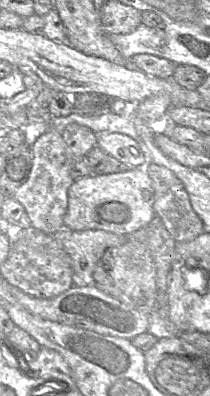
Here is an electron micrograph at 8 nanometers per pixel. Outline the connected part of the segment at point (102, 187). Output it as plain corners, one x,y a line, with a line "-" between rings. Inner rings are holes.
145,168
83,177
68,189
68,208
64,227
73,231
103,230
129,235
146,227
155,217
154,188

